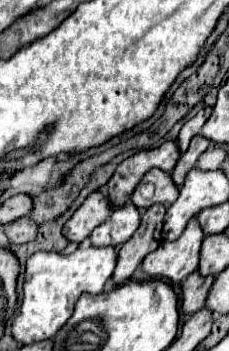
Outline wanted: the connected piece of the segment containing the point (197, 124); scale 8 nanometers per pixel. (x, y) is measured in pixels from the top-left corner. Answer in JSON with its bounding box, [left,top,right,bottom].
[177,108,211,154]

